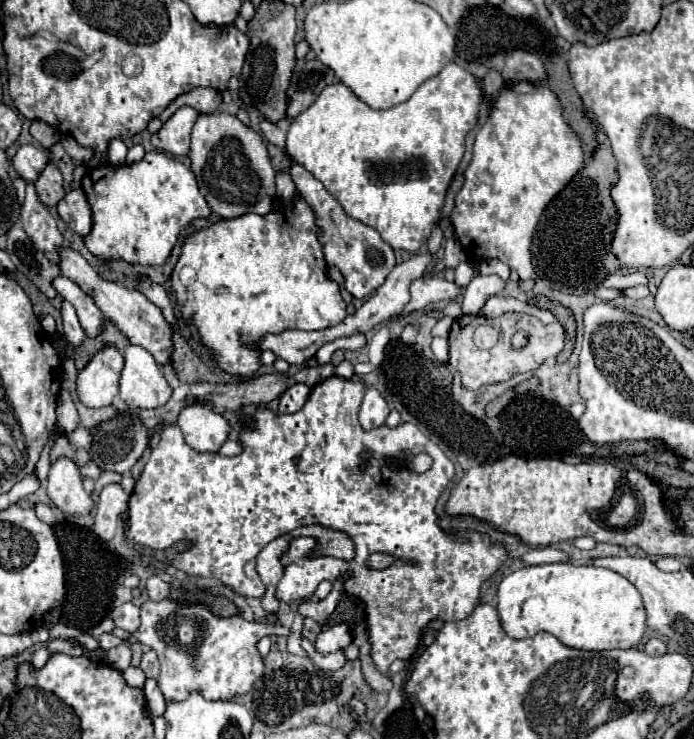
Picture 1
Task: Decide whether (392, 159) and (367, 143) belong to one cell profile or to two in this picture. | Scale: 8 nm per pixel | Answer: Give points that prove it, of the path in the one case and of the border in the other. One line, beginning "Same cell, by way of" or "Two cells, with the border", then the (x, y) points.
Same cell, by way of (377, 148)

